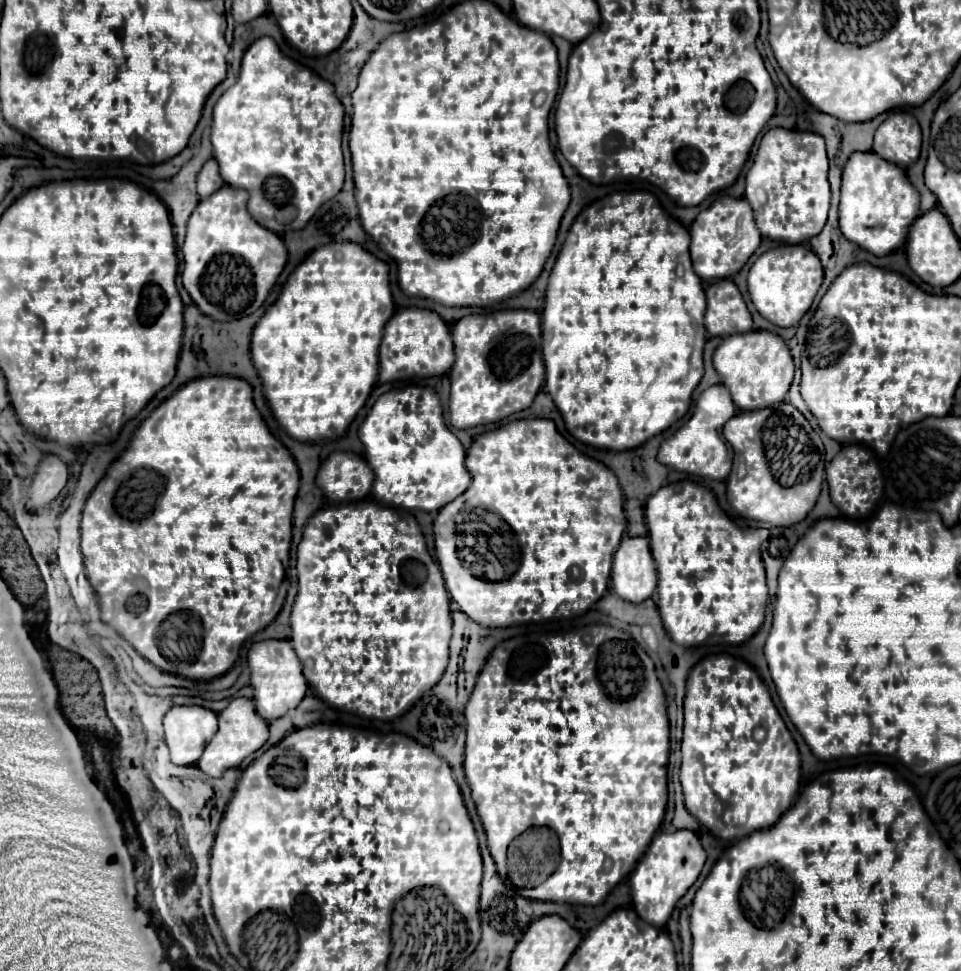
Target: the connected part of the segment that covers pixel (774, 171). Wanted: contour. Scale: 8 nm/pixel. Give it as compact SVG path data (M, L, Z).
M772 128L762 136L756 160L746 174L746 200L758 220L762 236L784 242L804 244L824 228L830 208L828 158L824 138L814 132Z

